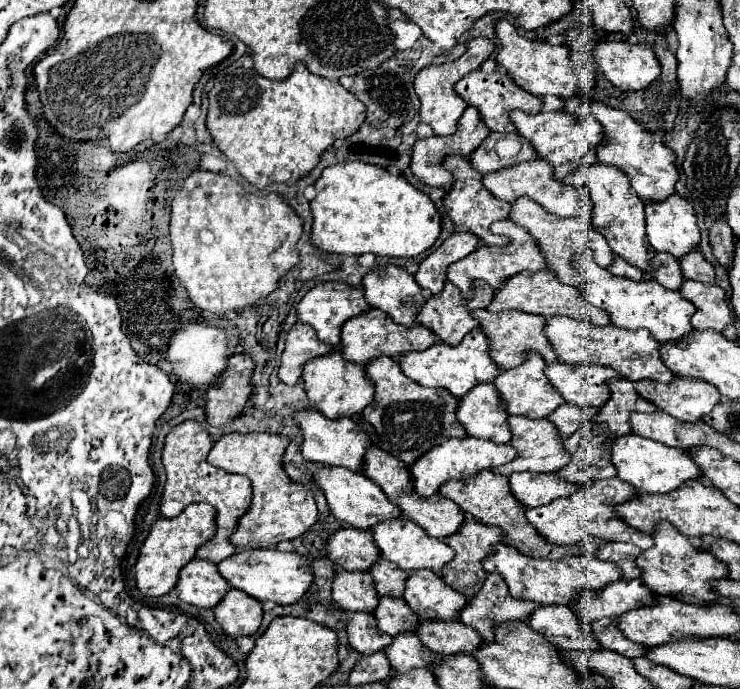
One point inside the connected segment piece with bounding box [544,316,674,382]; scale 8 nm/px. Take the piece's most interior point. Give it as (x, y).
(635, 355)

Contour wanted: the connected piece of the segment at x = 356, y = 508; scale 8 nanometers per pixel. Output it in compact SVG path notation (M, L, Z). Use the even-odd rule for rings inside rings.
M322 466L314 474L314 484L324 492L326 502L328 502L332 514L336 516L336 520L346 522L348 526L368 530L382 520L400 516L400 510L386 498L382 488L378 488L378 484L374 484L362 472L354 472L354 470L340 468L340 466Z

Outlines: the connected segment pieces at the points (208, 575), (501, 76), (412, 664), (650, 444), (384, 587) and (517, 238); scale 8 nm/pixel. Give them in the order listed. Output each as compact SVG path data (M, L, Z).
M192 558L178 576L176 592L178 598L198 606L198 608L214 608L218 600L228 592L228 582L218 574L216 564L210 564L208 560Z
M472 70L470 74L466 74L456 86L454 86L454 92L468 104L468 106L476 106L484 124L492 130L492 132L512 132L514 130L514 124L510 122L508 118L508 112L512 110L524 110L528 114L536 114L540 108L542 108L542 100L534 94L528 94L526 90L518 88L508 74L504 72L492 72L492 74L486 74L482 70Z
M414 632L396 634L392 644L384 648L384 654L390 660L390 666L398 672L406 672L420 666L432 668L436 662L442 660L440 654L434 654L428 648L424 648L424 644L418 640Z
M626 434L614 440L614 444L610 444L610 454L612 454L612 464L618 470L618 478L632 484L638 492L648 492L648 494L670 492L678 488L678 484L700 476L698 466L690 460L686 450L670 448L666 444L654 442L638 434Z
M380 558L376 564L372 564L372 568L368 572L374 578L374 588L378 594L398 596L398 598L402 596L408 572L402 572L396 564L390 564L390 560L384 560L384 558Z
M498 220L498 222L492 222L490 230L494 234L506 236L508 244L506 246L480 246L472 254L464 256L462 260L452 262L450 268L448 268L448 280L454 286L458 286L460 292L466 294L466 296L470 296L470 284L472 284L472 280L484 280L492 288L500 288L506 278L510 278L510 276L514 276L518 272L524 272L524 270L536 272L536 270L544 270L546 268L546 262L544 262L538 246L534 242L534 238L524 228L516 226L510 220Z

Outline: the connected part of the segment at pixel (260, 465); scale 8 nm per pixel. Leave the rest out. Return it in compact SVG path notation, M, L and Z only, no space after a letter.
M252 432L252 434L224 434L220 436L212 450L208 452L208 462L226 472L242 474L252 480L252 504L238 518L238 526L230 536L230 542L236 550L240 548L268 548L282 540L294 540L304 534L316 520L318 508L312 492L294 484L282 470L282 452L288 446L288 438L268 434L268 432Z

